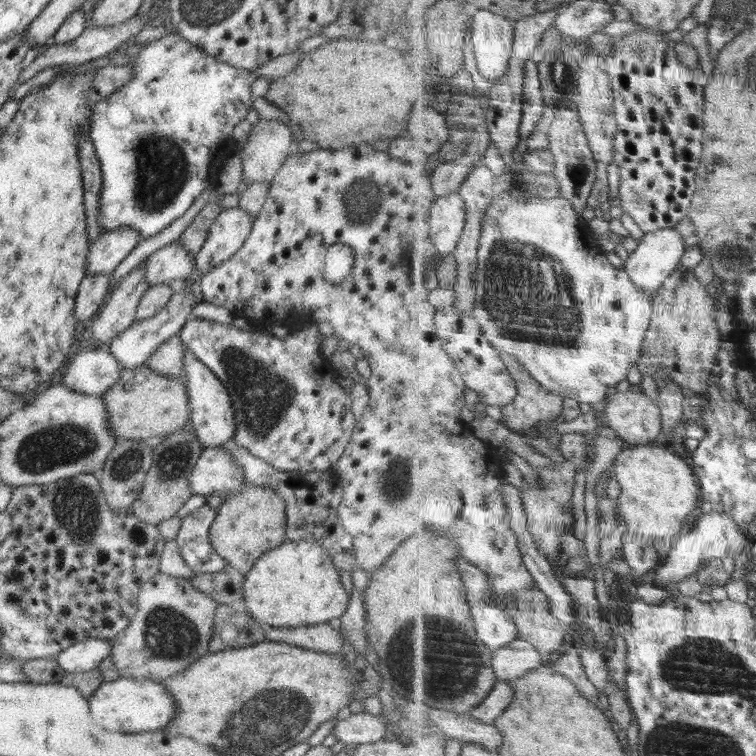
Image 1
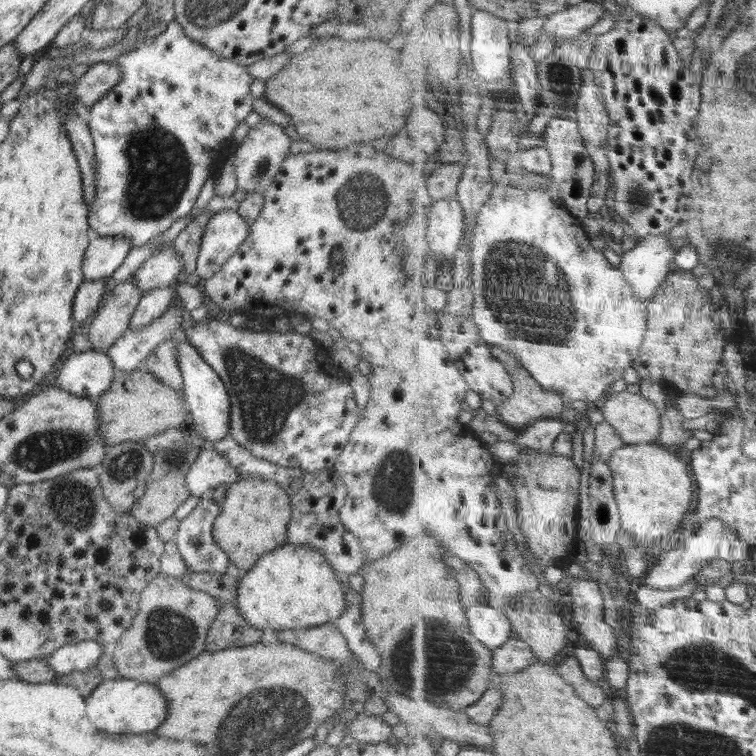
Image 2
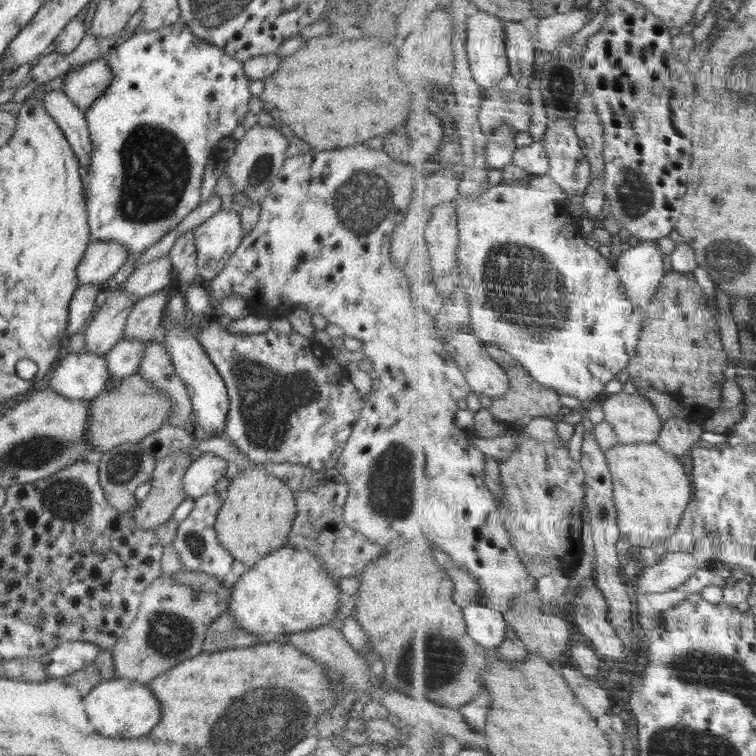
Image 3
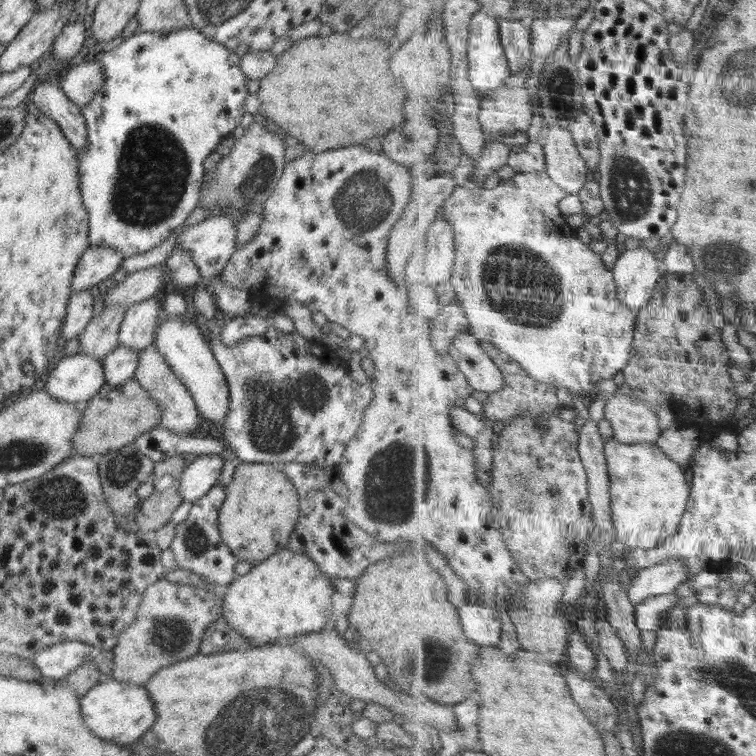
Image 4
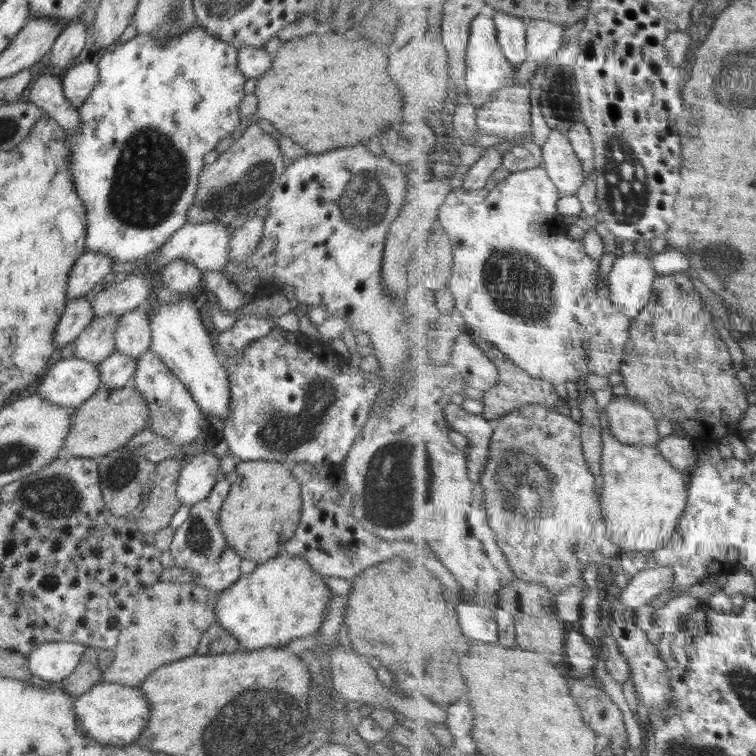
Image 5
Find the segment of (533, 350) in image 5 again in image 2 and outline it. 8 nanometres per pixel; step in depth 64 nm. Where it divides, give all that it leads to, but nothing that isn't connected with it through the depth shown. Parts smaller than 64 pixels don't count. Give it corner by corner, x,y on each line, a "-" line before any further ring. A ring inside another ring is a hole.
502,180
492,193
492,198
480,210
479,216
476,218
478,225
472,231
472,258
474,258
474,284
472,290
476,296
474,303
474,316
472,318
480,327
480,334
492,346
501,346
504,350
516,355
516,358
523,362
523,365
533,374
536,380
540,381
548,390
557,391
566,399
574,401
580,400
585,402
598,402
608,388
616,382
622,380
624,372
628,368
632,368
636,359
640,358
643,350
645,336
648,332
648,312
649,302
640,300
636,296
635,289
628,282
626,274
622,268
616,268
608,262
608,258
604,252
596,250
592,246
592,238
595,236
588,232
588,228
584,228
579,217
572,213
569,208
568,201
561,194
560,185
556,182
552,183
549,192
544,190
525,191
523,188
512,186
509,182

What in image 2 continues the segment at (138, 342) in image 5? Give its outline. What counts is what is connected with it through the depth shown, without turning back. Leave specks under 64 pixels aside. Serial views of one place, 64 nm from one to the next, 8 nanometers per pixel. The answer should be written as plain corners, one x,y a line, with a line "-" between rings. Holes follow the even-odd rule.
172,287
154,288
150,292
144,292
138,306
130,317
130,330
142,330
150,326
154,320
162,316
162,312
170,307
174,296

